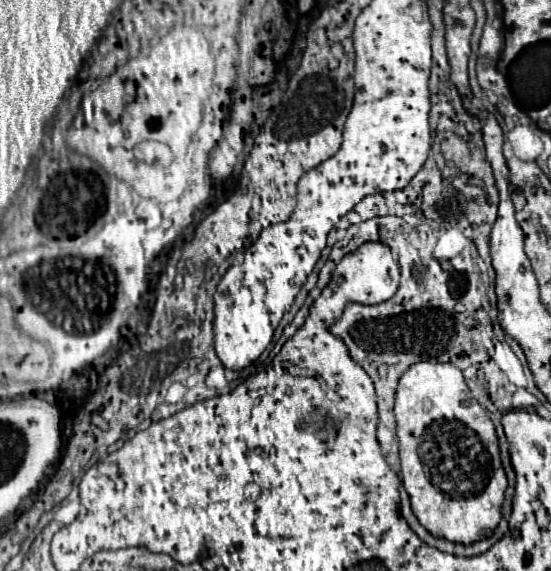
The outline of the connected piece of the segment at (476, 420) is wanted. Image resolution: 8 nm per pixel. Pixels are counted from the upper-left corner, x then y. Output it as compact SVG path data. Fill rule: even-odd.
M413 364L399 380L395 396L397 438L401 452L403 486L417 520L435 536L457 544L473 544L493 534L501 522L507 476L499 458L499 440L487 412L471 398L463 374L453 364Z

